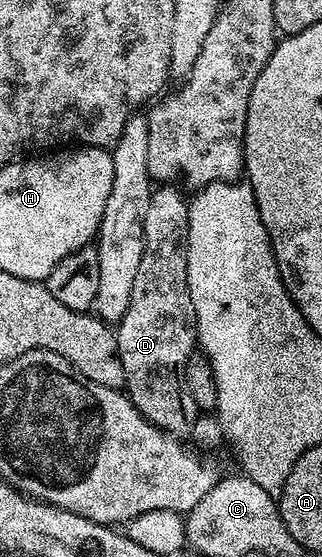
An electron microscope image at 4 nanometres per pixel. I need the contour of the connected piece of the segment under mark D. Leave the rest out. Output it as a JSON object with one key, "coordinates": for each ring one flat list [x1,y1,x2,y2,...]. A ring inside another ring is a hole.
{"coordinates":[[161,185,152,192,143,220,143,255,130,304,115,327,119,361,123,361,125,374,124,390,147,422,174,437,188,436,199,416,185,384,185,366,198,341,195,305,191,305,191,289,187,285,189,199,184,193,177,185]]}

